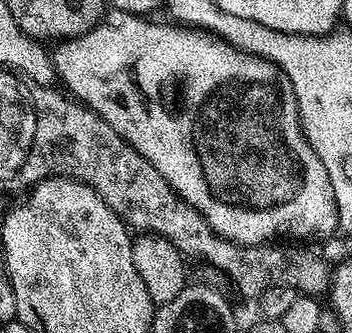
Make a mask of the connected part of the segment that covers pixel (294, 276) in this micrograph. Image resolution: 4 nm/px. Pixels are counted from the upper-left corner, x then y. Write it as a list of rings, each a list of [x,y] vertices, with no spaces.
[[[33,84],[30,89],[30,96],[32,99],[32,106],[36,112],[36,126],[34,127],[34,143],[30,147],[28,152],[28,158],[26,163],[22,163],[24,168],[24,181],[27,181],[29,186],[33,186],[37,181],[43,181],[45,177],[50,176],[63,176],[69,177],[71,181],[81,181],[84,185],[90,186],[90,188],[96,192],[101,199],[111,209],[120,217],[121,221],[125,225],[131,227],[136,231],[147,231],[150,233],[157,233],[159,237],[164,237],[170,243],[174,243],[174,247],[182,254],[191,255],[191,253],[198,253],[200,256],[205,257],[208,261],[213,261],[218,268],[222,269],[228,276],[232,277],[232,281],[236,284],[237,289],[240,291],[241,295],[244,297],[252,297],[252,299],[259,298],[261,293],[265,293],[268,288],[273,285],[274,287],[292,287],[296,290],[297,294],[300,295],[321,295],[320,293],[327,294],[329,292],[330,286],[332,284],[333,270],[328,269],[328,265],[319,257],[316,253],[311,253],[308,249],[283,249],[283,244],[272,243],[272,244],[262,244],[262,245],[235,245],[233,241],[228,241],[225,237],[220,237],[217,233],[211,229],[211,227],[206,223],[200,212],[194,207],[190,207],[190,203],[186,203],[177,195],[172,188],[166,183],[166,179],[162,179],[162,175],[158,175],[158,171],[154,171],[154,167],[146,159],[142,159],[142,155],[138,155],[138,151],[134,151],[134,147],[130,147],[125,141],[121,139],[118,135],[118,131],[114,131],[114,127],[110,127],[110,123],[106,123],[101,119],[100,114],[94,112],[94,110],[88,108],[87,105],[76,100],[75,97],[69,95],[67,92],[61,91],[59,93],[56,87],[52,85],[48,86],[38,86]]]

